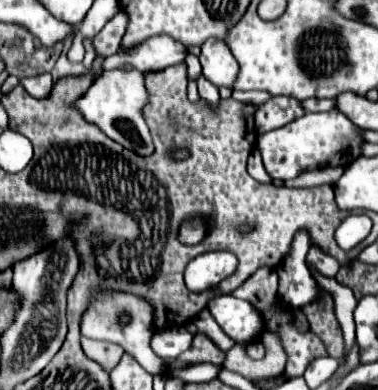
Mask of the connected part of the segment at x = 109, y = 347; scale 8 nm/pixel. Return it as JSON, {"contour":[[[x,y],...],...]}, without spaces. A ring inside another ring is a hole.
{"contour":[[[81,338],[81,344],[83,344],[83,352],[95,360],[97,364],[101,364],[107,372],[111,372],[121,356],[123,356],[123,348],[117,346],[117,344],[111,344],[111,342],[101,342],[101,340],[89,340],[89,338]]]}

